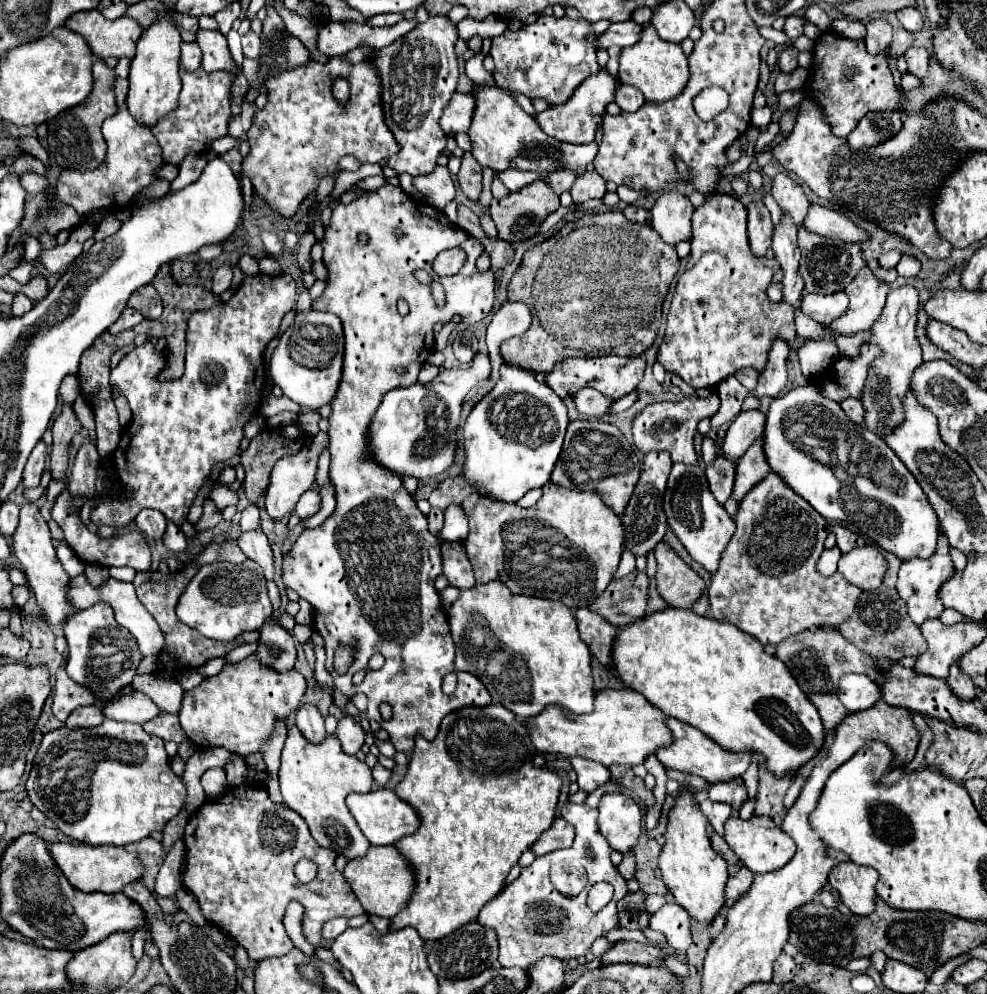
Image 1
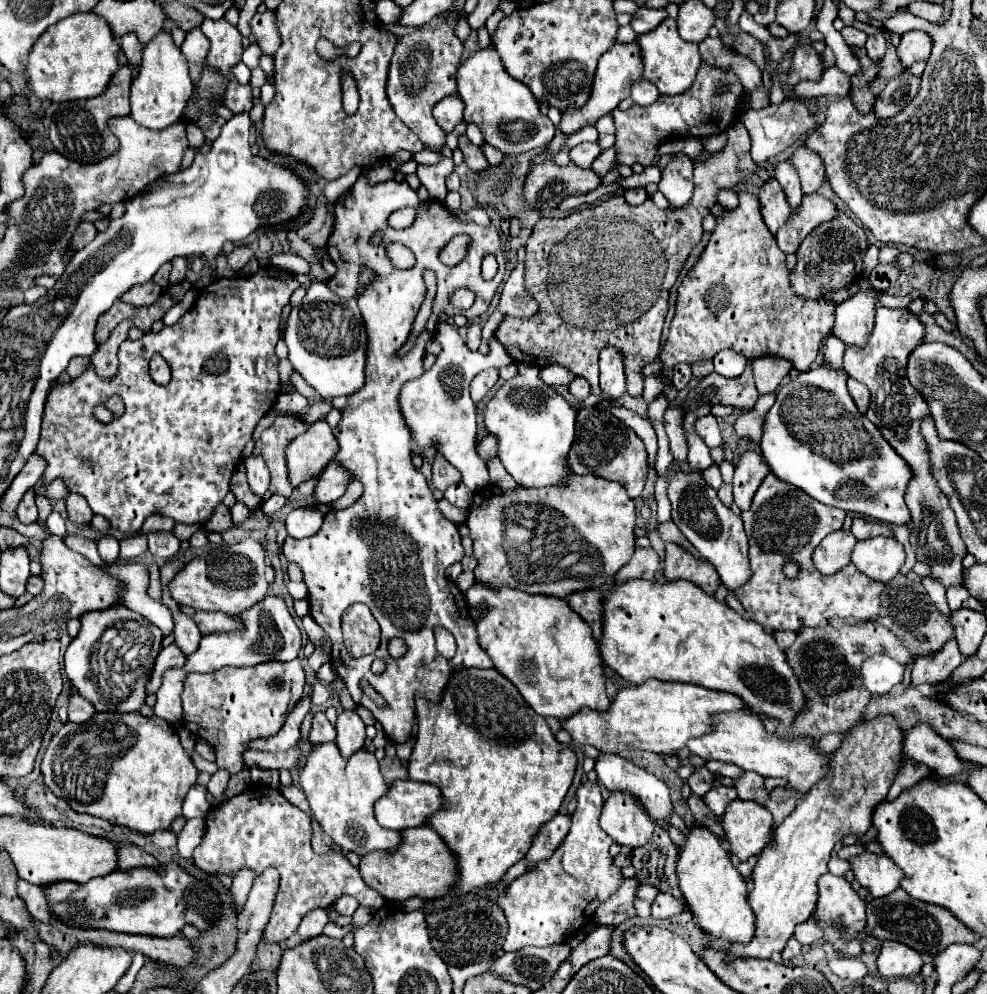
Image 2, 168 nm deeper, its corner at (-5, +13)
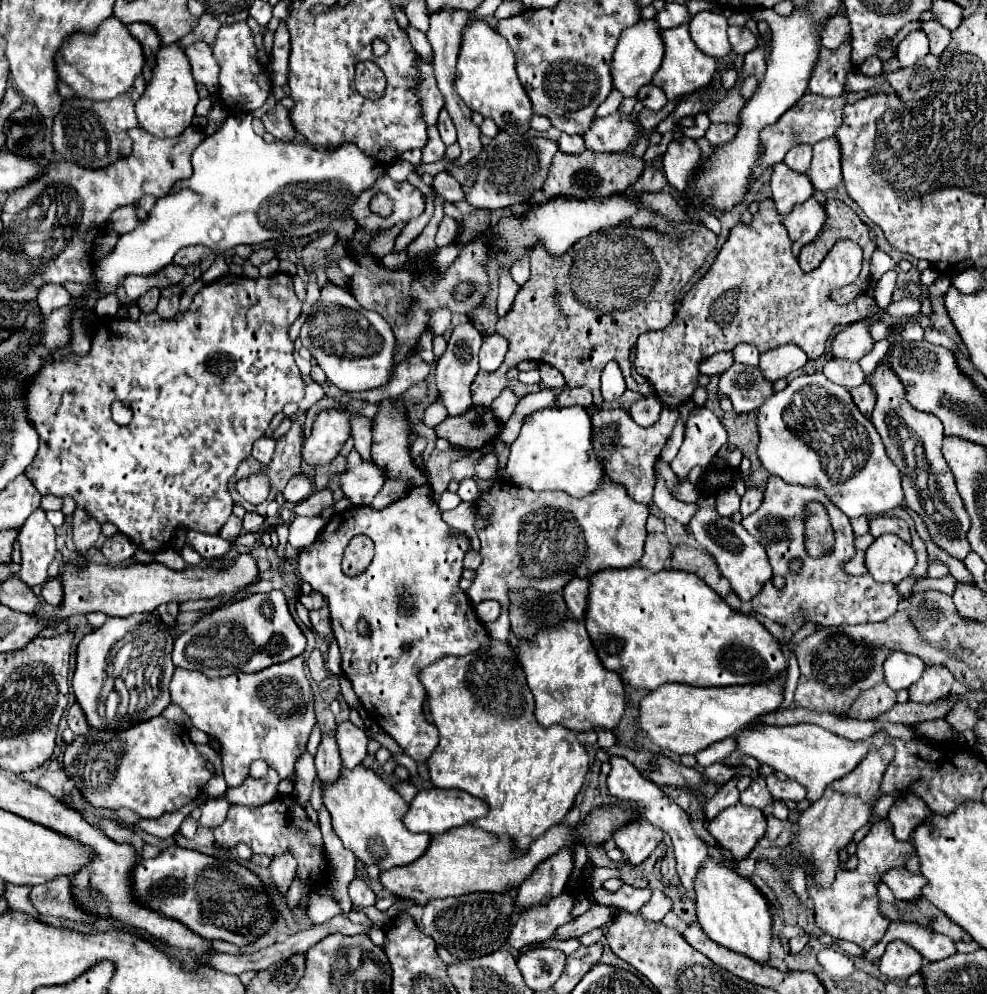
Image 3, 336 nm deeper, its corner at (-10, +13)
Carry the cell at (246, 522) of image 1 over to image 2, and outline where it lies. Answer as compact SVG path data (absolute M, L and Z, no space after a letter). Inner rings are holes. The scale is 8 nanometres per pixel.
M247 456L245 458L245 468L247 468L247 480L249 480L249 486L251 490L257 494L257 496L263 496L267 490L269 490L269 470L263 462L261 456Z

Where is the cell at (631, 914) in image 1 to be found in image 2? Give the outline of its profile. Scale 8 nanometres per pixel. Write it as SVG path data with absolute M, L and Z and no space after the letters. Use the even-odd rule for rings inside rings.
M629 878L623 882L623 886L611 894L593 914L593 922L601 924L601 926L617 926L621 924L625 918L633 918L637 912L633 908L633 900L635 900L635 888L637 888L637 880Z

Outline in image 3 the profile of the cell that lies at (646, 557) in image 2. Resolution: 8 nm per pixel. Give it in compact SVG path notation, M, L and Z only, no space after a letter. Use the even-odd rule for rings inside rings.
M648 534L644 556L640 560L640 568L646 568L650 572L660 572L666 568L670 560L670 544L666 534Z

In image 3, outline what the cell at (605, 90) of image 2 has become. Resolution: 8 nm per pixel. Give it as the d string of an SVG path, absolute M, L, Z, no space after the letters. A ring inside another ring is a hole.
M640 20L638 24L630 26L622 32L620 42L616 46L614 58L612 58L612 88L618 90L624 98L634 98L640 86L646 86L656 70L660 68L664 56L664 44L660 38L660 28L654 20Z

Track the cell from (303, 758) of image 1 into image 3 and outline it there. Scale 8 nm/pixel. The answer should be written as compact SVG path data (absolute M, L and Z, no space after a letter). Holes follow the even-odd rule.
M358 764L356 768L340 768L340 778L332 784L322 784L322 802L332 816L332 828L344 848L366 866L376 864L380 870L406 866L418 860L430 844L428 834L414 834L402 822L408 802L372 768Z

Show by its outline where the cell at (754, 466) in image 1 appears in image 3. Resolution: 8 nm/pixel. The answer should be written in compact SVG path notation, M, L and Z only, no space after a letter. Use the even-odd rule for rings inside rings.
M748 486L744 496L742 496L742 506L740 506L740 514L742 516L750 516L752 512L758 510L758 506L762 504L762 490L756 486Z

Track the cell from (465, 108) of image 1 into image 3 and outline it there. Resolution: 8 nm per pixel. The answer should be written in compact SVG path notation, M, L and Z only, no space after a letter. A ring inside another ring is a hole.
M442 108L442 110L440 110L440 118L438 118L438 132L440 132L440 136L442 136L442 140L444 140L444 144L446 144L446 146L450 146L450 144L454 144L454 142L456 142L456 128L454 128L452 118L450 118L450 114L448 114L448 110L446 110L446 108Z

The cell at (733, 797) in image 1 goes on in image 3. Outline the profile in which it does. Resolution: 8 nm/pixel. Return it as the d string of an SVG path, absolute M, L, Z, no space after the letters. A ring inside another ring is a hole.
M768 776L766 784L768 784L768 790L772 792L772 796L776 796L776 800L800 802L806 796L806 790L794 780L780 780L778 776Z

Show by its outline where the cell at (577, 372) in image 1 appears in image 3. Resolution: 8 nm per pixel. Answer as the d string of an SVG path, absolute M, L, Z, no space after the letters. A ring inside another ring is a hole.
M610 362L602 372L602 398L606 402L612 402L614 398L622 396L626 390L620 366L616 362Z

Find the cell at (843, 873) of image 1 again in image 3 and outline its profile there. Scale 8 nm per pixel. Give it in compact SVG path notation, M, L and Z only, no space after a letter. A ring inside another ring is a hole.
M892 868L884 872L882 882L894 892L898 900L914 900L922 896L920 890L926 884L926 878L920 874L910 874L906 868Z

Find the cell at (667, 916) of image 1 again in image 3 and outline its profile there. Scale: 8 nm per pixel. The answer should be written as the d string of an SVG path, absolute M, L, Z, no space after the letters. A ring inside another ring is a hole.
M654 890L650 902L642 906L640 914L642 914L646 920L660 922L660 920L670 912L670 910L672 910L672 900L668 900L668 896L664 896L664 892Z

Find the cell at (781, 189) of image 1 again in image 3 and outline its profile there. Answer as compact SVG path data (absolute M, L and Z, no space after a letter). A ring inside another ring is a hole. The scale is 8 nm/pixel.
M836 138L820 140L814 146L814 156L812 156L812 166L808 170L808 178L814 190L820 190L820 192L834 190L842 182L840 146Z

